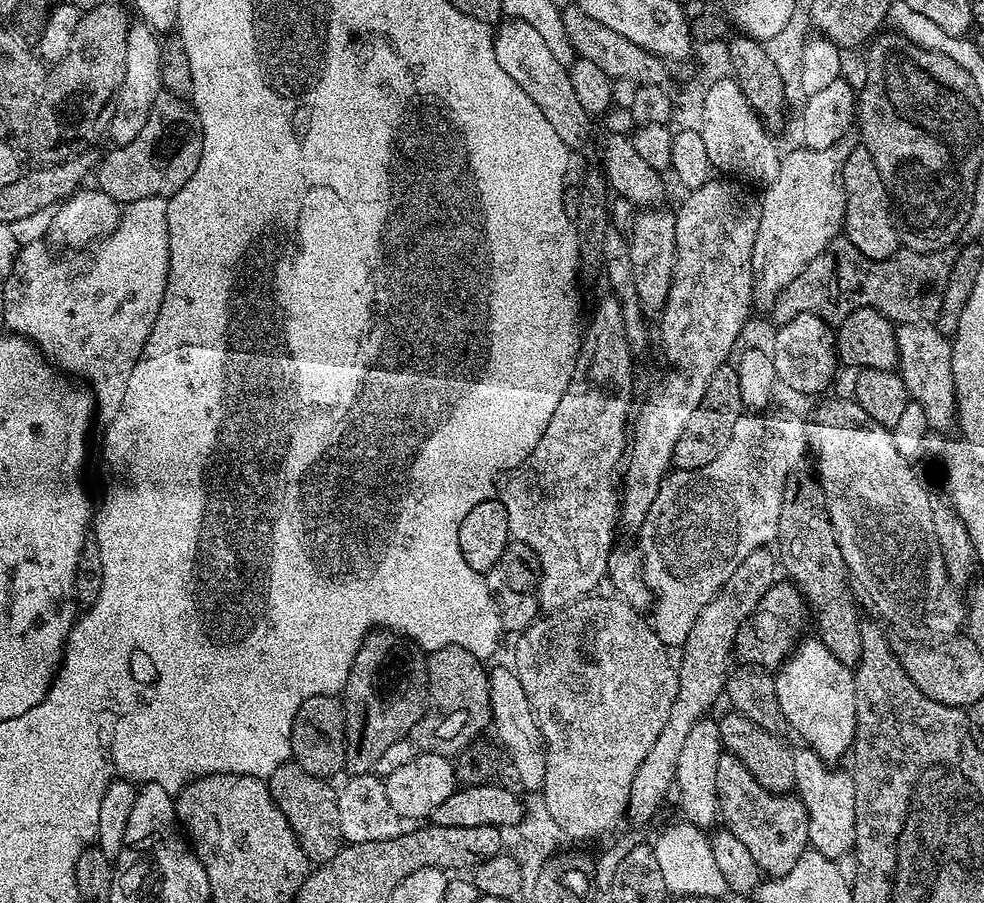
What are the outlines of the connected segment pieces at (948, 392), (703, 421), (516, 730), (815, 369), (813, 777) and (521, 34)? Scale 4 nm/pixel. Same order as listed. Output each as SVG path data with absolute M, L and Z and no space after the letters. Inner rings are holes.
M901 324L895 331L899 356L898 371L904 379L909 397L915 404L922 406L928 419L929 429L953 427L956 424L956 391L954 390L954 366L952 365L952 340L943 336L932 324Z
M724 363L720 369L715 370L702 402L699 402L690 422L682 431L682 436L674 447L673 465L681 472L693 472L696 468L714 462L714 458L718 458L718 454L726 450L726 442L730 442L730 434L734 434L734 422L738 422L744 411L737 369L731 363Z
M493 667L488 673L488 681L492 711L491 727L494 732L496 728L495 739L499 747L513 760L521 778L523 791L539 793L543 789L546 778L546 746L542 738L542 730L538 730L536 719L530 710L530 698L526 698L526 690L522 690L522 682L518 682L515 671L511 667L496 669Z
M798 314L790 322L779 325L770 345L777 381L792 392L812 396L824 392L832 384L838 369L836 337L833 329L814 314Z
M804 746L793 751L794 758L794 792L803 800L806 814L810 822L808 843L815 851L826 858L839 861L856 847L856 799L854 798L854 782L847 771L835 772L829 761Z
M508 18L495 29L493 44L498 66L502 66L502 70L506 70L506 74L510 74L510 78L514 78L536 103L538 110L542 110L542 118L554 126L554 134L558 134L565 149L582 147L592 136L593 121L586 110L582 110L582 102L578 102L578 94L574 94L574 88L570 86L568 68L554 58L537 30L524 21Z

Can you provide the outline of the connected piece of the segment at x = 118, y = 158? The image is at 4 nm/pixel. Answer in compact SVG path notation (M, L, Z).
M161 91L138 138L111 150L113 152L102 156L94 172L94 180L100 191L114 198L121 206L133 204L142 198L171 198L175 192L182 190L182 186L186 186L186 182L190 182L194 170L198 170L202 154L200 116L187 99Z

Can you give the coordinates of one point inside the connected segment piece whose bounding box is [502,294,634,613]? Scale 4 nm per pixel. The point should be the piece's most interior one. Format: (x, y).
(562, 501)

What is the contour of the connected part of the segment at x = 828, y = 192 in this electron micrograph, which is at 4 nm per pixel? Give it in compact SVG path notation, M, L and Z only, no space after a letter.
M845 138L817 152L801 147L800 152L785 155L777 178L763 189L761 221L752 258L752 303L757 309L771 309L780 292L841 235L846 206L842 166L854 147L850 141Z

